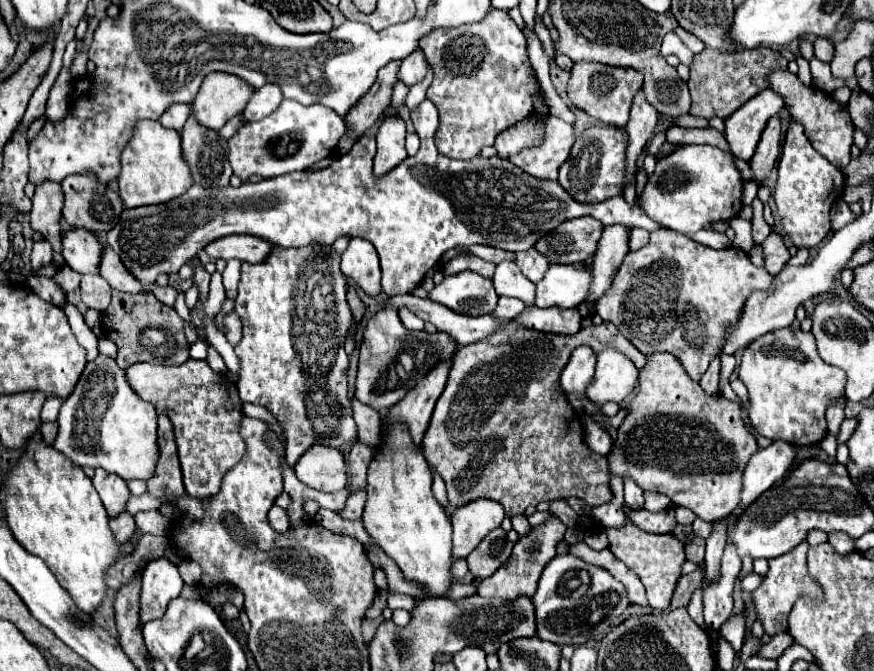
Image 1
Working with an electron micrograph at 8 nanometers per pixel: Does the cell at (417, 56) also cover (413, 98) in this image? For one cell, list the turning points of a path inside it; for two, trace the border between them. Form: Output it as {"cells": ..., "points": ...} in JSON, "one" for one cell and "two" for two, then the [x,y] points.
{"cells":"two","points":[[409,88],[412,88],[414,85],[417,85],[420,81],[422,81],[422,79],[424,79],[424,77],[426,77],[427,64]]}

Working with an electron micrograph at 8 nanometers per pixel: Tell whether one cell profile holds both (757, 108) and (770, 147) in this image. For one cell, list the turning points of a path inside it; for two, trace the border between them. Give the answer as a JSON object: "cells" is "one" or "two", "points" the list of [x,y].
{"cells":"two","points":[[748,162],[756,152],[756,147],[760,142],[768,121],[773,116],[779,114]]}

